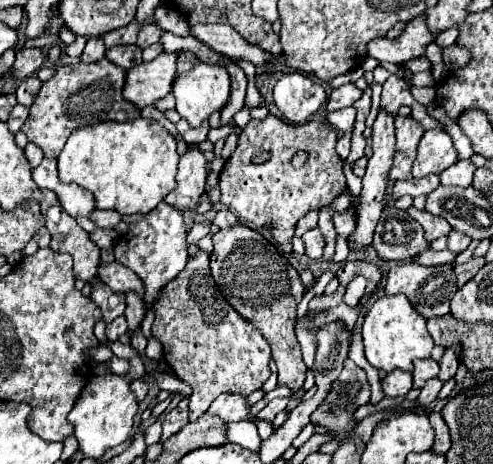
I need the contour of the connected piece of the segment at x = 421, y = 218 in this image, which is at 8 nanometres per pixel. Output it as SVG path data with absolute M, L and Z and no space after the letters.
M408 207L406 211L422 225L426 241L434 241L434 239L438 239L442 235L448 235L452 231L450 223L446 219L440 219L438 215L428 215L428 211L418 211L414 207Z

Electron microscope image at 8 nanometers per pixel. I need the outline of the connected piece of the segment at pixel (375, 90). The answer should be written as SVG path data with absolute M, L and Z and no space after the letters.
M373 82L371 89L372 89L372 102L371 102L372 107L365 122L366 127L369 127L369 128L372 127L378 115L379 105L381 100L382 85L376 82Z

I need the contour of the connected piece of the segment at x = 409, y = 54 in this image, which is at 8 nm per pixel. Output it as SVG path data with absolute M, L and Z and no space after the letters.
M418 15L416 19L408 21L402 35L396 37L394 41L380 37L374 39L368 45L368 55L378 59L380 63L406 63L418 57L424 57L424 49L428 43L436 39L436 33L432 33L426 25L426 17Z

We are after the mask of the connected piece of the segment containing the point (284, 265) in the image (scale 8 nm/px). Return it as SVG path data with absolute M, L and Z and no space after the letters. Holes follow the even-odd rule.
M242 223L220 229L212 239L214 251L210 253L210 271L218 289L224 293L226 301L244 319L252 321L270 343L272 359L278 365L278 385L288 385L292 391L298 391L308 371L294 333L296 307L304 297L300 275L268 239ZM252 263L256 265L256 281L252 281Z

